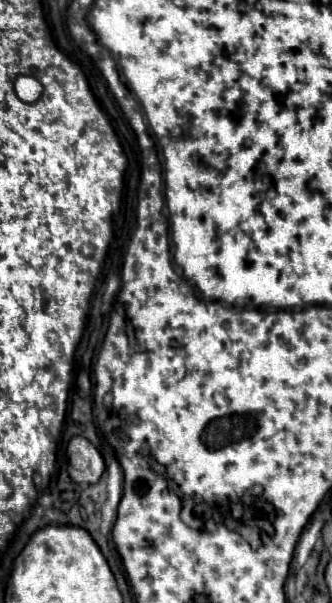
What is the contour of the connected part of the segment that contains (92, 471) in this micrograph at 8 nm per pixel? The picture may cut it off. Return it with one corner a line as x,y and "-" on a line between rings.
83,436
71,438
67,444
67,458
69,458
69,476
77,484
95,484
99,482
105,462
97,448

